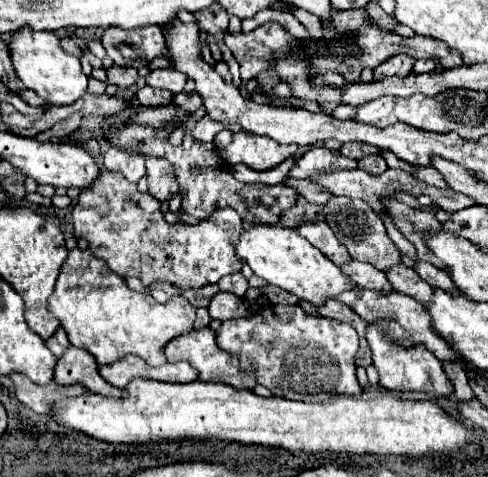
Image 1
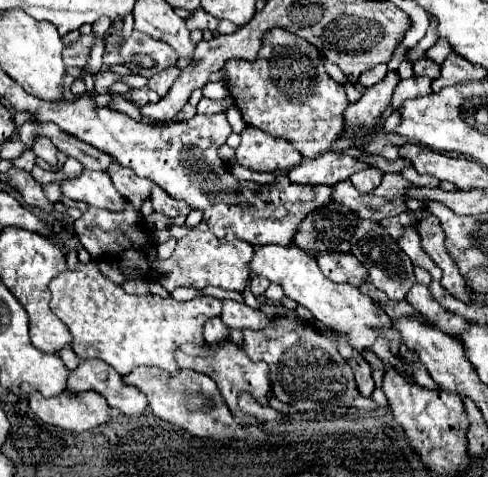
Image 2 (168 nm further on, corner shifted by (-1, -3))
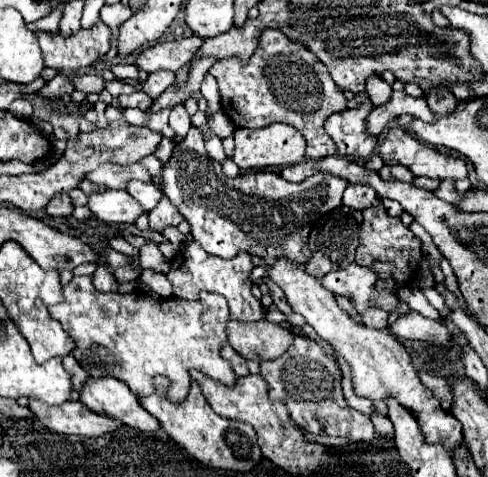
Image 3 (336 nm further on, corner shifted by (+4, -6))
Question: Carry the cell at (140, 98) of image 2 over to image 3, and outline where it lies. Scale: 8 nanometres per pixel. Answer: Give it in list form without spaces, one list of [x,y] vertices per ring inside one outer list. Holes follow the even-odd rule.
[[[136,89],[132,95],[120,95],[120,97],[118,97],[118,105],[120,105],[122,109],[126,109],[126,107],[138,107],[138,109],[146,111],[146,109],[152,105],[152,99],[150,99],[144,91]]]

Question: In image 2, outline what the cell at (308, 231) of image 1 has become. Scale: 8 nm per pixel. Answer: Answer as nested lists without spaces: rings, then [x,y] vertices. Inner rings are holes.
[[[325,252],[317,256],[317,264],[321,272],[335,282],[349,282],[353,286],[359,286],[363,280],[367,280],[365,266],[347,252]]]

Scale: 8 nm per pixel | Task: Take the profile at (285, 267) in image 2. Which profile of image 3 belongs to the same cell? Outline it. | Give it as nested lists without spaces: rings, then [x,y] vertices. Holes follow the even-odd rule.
[[[280,259],[270,267],[268,277],[286,293],[290,307],[300,313],[314,331],[326,339],[340,357],[344,357],[352,369],[352,387],[358,397],[372,401],[384,401],[388,397],[398,399],[402,407],[412,411],[420,423],[420,433],[426,443],[442,443],[450,455],[464,443],[460,421],[442,409],[440,401],[432,395],[428,387],[422,385],[406,347],[390,335],[386,329],[370,329],[366,325],[356,325],[336,303],[334,295],[320,285],[318,279],[304,271],[304,265],[296,265],[288,259]]]

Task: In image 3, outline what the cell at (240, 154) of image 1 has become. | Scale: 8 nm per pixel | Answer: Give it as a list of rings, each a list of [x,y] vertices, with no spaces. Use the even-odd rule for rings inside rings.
[[[272,123],[262,129],[236,129],[234,131],[236,151],[232,161],[240,169],[264,169],[264,167],[284,167],[292,163],[300,163],[304,159],[306,141],[294,127],[286,123]]]

